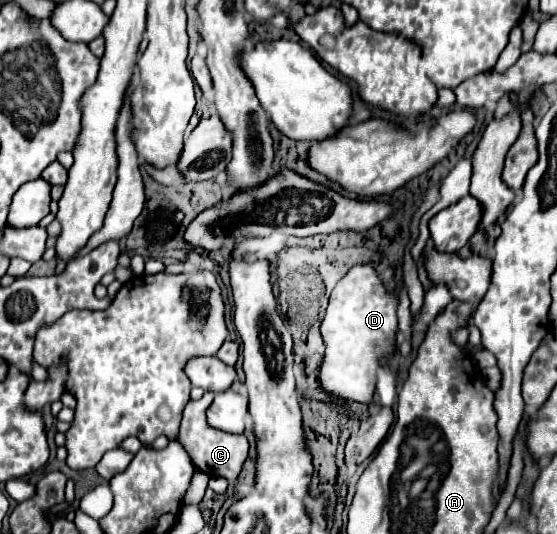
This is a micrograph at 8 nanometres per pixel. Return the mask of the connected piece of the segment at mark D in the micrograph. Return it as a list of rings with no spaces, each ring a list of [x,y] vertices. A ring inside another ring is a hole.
[[[370,265],[352,267],[334,287],[326,317],[322,321],[326,351],[320,367],[320,383],[326,393],[356,403],[368,403],[372,399],[376,389],[376,367],[394,351],[398,331],[396,307],[398,299],[384,287]]]

